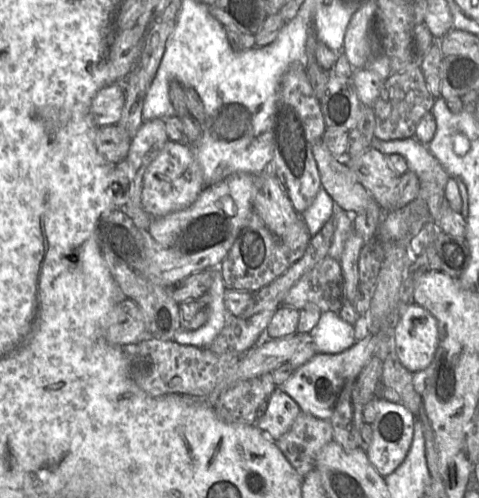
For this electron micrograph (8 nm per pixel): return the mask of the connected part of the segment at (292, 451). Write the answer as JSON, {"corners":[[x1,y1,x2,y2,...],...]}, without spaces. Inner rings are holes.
{"corners":[[301,413,289,431,275,441,288,462,303,479,315,468,321,449,333,440,333,428,328,420]]}

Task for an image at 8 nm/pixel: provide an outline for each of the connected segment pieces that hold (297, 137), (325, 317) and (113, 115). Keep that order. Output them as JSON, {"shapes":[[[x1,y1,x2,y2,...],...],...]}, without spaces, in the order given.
{"shapes":[[[292,64,282,76,278,89,273,126,273,159,269,169,299,214,312,204,322,187,313,147,322,141,325,130,320,101,314,93,306,69,302,64]],[[322,312,318,324,307,335,314,343,317,353,341,353,357,342,354,325,341,319,336,312]],[[112,83,100,89,92,100,91,115,98,127,117,124,126,101,124,86]]]}

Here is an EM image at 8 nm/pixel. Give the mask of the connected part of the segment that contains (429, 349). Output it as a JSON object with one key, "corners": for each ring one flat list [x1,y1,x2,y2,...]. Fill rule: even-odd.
{"corners":[[411,303,403,308,395,328,394,350,411,373,428,367,438,348,438,324,423,307]]}

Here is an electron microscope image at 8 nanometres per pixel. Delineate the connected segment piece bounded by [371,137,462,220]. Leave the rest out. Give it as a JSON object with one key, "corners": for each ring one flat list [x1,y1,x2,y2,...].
{"corners":[[415,137,382,141,374,138,372,148,376,149,385,156,398,154,405,158,408,170,416,173,420,180,420,188,422,197,426,200,431,214,431,220,437,219,440,210,443,210,448,205,453,211,461,213,462,199,457,185,457,179,451,177,429,151,426,145,420,143]]}

